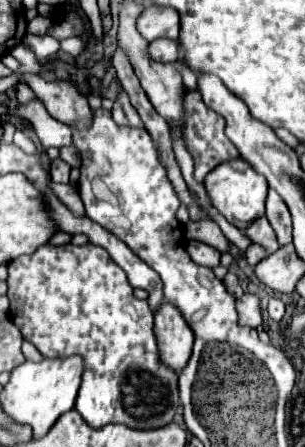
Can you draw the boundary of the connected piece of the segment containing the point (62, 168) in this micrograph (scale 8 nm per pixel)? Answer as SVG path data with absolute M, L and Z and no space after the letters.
M55 159L51 163L51 179L55 183L69 183L69 165L61 159Z

